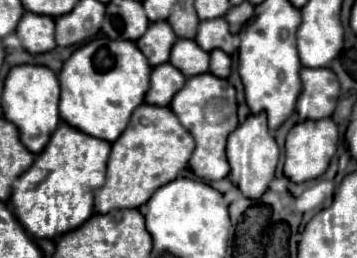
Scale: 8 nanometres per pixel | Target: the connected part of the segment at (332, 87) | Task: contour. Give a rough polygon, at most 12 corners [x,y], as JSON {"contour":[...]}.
{"contour":[[301,68],[301,120],[333,114],[339,80],[333,70]]}

